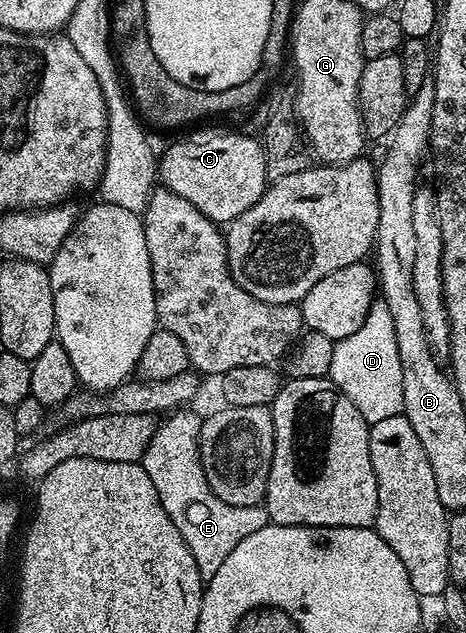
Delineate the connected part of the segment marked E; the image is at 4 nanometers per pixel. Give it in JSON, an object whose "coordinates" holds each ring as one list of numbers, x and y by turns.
{"coordinates":[[189,411,170,412,158,424,139,464,145,468,147,475,151,475,151,483,155,483,155,491,159,491,163,511,167,511,167,515,171,515,171,523,179,527,179,535,183,535,183,543,187,543,187,551,191,551,195,567,199,567,202,578,207,579,219,571,219,563,224,563,238,543,243,543,247,535,270,524,270,520,269,513,261,505,235,507,231,503,223,503,223,499,211,491,211,483,207,483,201,462,202,418,185,412]]}

